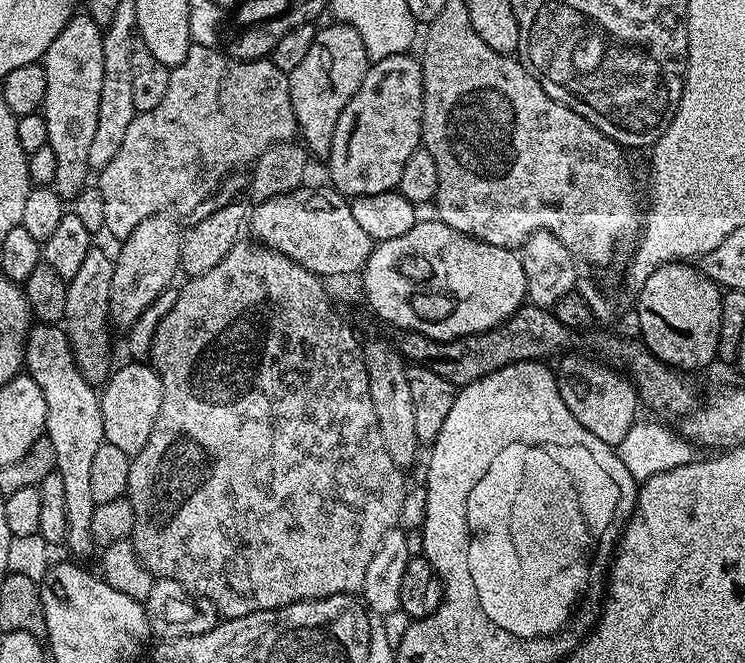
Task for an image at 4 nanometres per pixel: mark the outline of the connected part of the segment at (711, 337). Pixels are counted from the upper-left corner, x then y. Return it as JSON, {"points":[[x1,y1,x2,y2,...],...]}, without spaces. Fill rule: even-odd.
{"points":[[673,262,663,264,661,268,656,268,654,274,650,274,650,278,646,278,646,282,642,286,640,292,635,293,636,300,636,320,640,323,639,339,648,347,657,358,664,364,670,365,677,370,688,370,684,368,704,368,711,360,717,359,716,351,718,350,718,326,722,322,722,289,719,284,713,282,709,276,704,275,699,269,692,270,689,263]]}

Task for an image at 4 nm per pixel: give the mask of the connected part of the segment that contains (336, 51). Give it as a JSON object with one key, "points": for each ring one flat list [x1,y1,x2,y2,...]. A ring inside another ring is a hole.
{"points":[[332,22,329,28,321,27,317,31,314,42,310,42,306,59,298,65,298,70,287,73,298,136,313,157,327,158,330,154,338,118,342,118,346,102,350,102,358,86,362,86,369,63,369,56,357,30,348,24]]}

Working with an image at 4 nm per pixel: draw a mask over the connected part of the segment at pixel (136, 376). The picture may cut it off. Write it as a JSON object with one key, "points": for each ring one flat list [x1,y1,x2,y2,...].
{"points":[[127,363,120,369,117,367,104,381,99,397,105,441,118,446,127,456,134,457,142,446,146,446,154,430,154,422,158,422,158,410,162,410,162,382,151,363]]}

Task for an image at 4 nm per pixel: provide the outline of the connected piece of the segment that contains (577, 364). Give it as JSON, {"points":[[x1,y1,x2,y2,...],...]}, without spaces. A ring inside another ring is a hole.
{"points":[[565,355,559,361,560,368,555,369,556,385,562,394,562,402,570,406,570,414,574,414,574,418,578,418,578,422,582,422,582,426,594,434,594,438,602,438,602,442,613,446,620,445,630,426,638,419,636,388,627,375,607,363,595,364,584,356,572,355]]}

